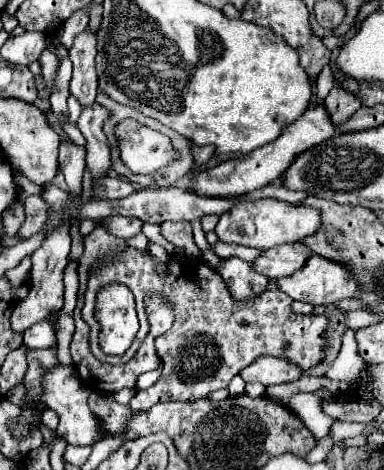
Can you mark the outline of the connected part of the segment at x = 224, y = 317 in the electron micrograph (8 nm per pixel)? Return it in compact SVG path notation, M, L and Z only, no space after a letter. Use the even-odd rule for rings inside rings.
M129 248L121 254L117 264L105 266L99 272L91 274L87 298L83 306L83 320L91 326L91 350L101 362L121 364L133 358L139 348L139 342L147 336L149 323L145 310L145 295L148 292L161 294L175 312L175 322L169 332L155 338L157 352L163 360L163 376L151 388L143 390L131 400L131 412L145 412L151 406L167 400L199 400L213 390L225 388L235 374L239 374L247 364L251 364L257 356L279 356L289 358L293 364L303 370L315 368L325 360L327 352L327 328L329 318L323 314L295 314L291 310L291 298L279 290L269 288L261 296L249 298L247 302L237 302L221 276L213 272L201 258L173 256L167 266L167 276L159 278L151 266L151 260L143 256L139 250ZM111 282L119 282L129 286L135 296L137 314L139 314L139 334L133 340L129 352L123 356L109 356L99 348L99 323L94 317L96 296L101 288Z

